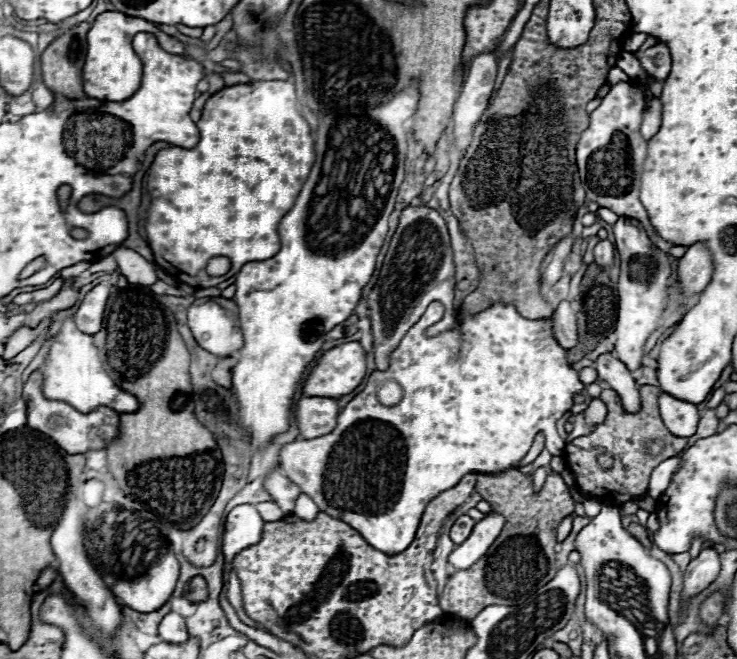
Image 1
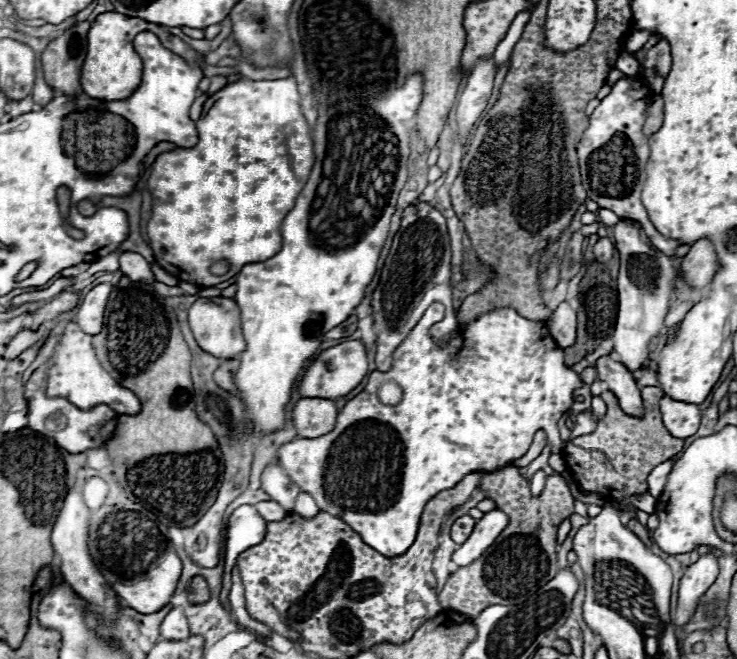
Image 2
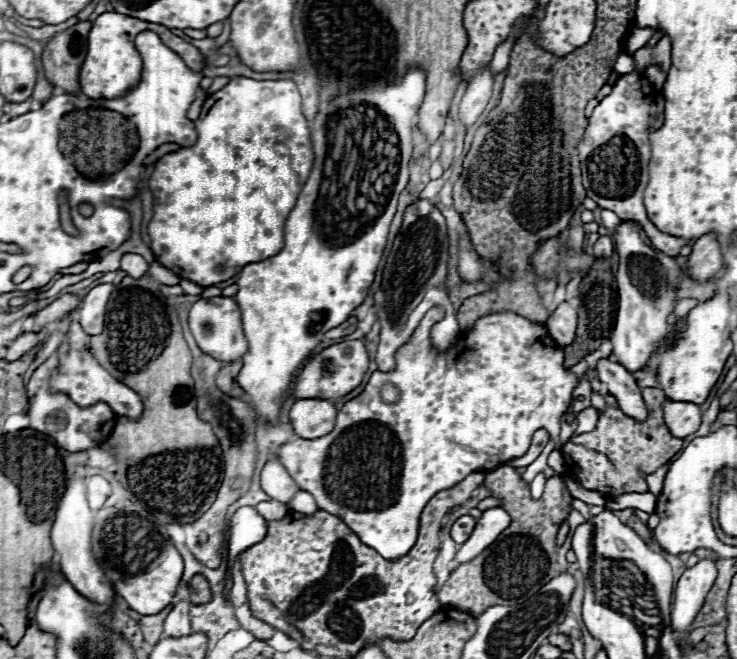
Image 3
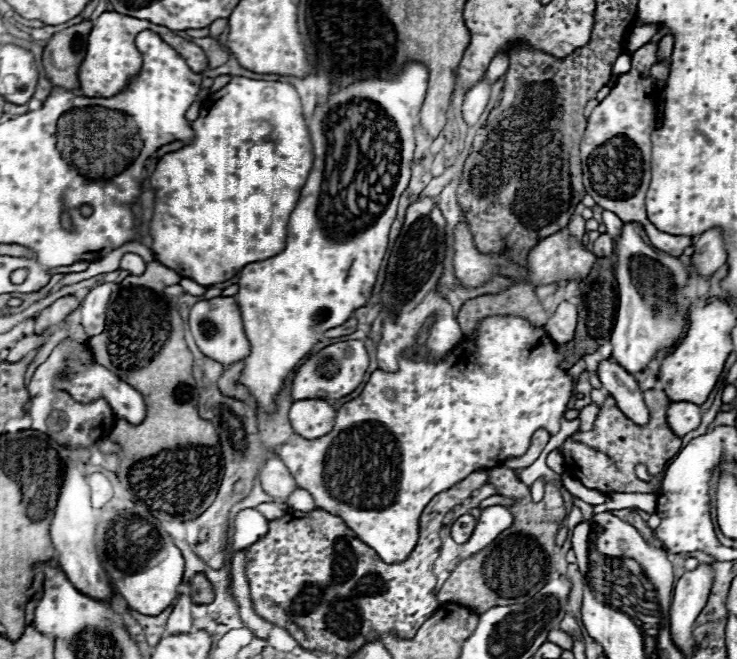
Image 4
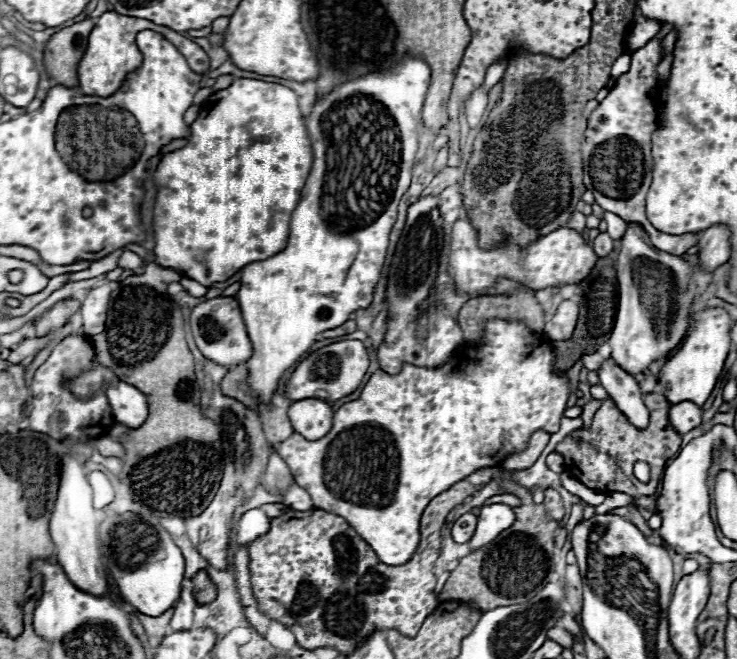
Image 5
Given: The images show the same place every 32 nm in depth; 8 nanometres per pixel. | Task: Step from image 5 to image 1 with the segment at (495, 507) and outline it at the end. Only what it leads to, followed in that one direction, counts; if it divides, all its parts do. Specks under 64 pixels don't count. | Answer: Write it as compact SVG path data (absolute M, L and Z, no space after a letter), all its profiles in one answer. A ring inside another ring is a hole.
M488 514L480 522L476 522L472 534L460 546L456 546L448 556L448 564L452 564L454 572L460 572L476 564L476 560L480 560L480 556L484 556L484 552L492 546L502 526L504 518L500 514Z

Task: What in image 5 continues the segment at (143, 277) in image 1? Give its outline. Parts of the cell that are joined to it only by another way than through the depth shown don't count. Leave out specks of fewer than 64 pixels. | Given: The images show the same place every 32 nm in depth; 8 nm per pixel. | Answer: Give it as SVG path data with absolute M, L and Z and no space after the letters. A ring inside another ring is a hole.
M124 252L124 254L120 256L118 266L124 268L124 270L132 270L132 272L136 272L136 274L144 270L144 262L142 262L142 258L140 258L138 254L134 254L134 252Z

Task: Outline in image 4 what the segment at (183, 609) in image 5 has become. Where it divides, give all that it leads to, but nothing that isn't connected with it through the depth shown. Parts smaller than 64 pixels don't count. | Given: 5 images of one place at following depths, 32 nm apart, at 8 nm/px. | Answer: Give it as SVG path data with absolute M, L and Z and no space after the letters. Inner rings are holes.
M182 596L178 604L174 604L174 610L166 622L166 634L180 634L180 632L190 632L192 630L192 600L188 596Z

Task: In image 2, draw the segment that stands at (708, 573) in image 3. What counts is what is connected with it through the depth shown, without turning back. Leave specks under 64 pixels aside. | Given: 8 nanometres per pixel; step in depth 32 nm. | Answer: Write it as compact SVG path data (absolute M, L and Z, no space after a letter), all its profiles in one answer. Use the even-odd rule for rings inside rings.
M714 552L702 554L694 564L684 570L680 590L678 590L678 608L674 616L674 626L684 626L692 612L698 606L700 596L714 584L718 576L718 556Z

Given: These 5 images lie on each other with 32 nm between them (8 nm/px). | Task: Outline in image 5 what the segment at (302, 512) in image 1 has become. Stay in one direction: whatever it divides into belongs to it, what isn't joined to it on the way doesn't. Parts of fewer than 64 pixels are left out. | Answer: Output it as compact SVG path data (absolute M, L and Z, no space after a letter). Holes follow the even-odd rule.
M292 484L290 490L284 494L284 504L286 504L288 508L300 510L300 512L306 512L306 510L312 510L312 508L314 508L310 494L308 494L304 488L296 486L296 484Z

